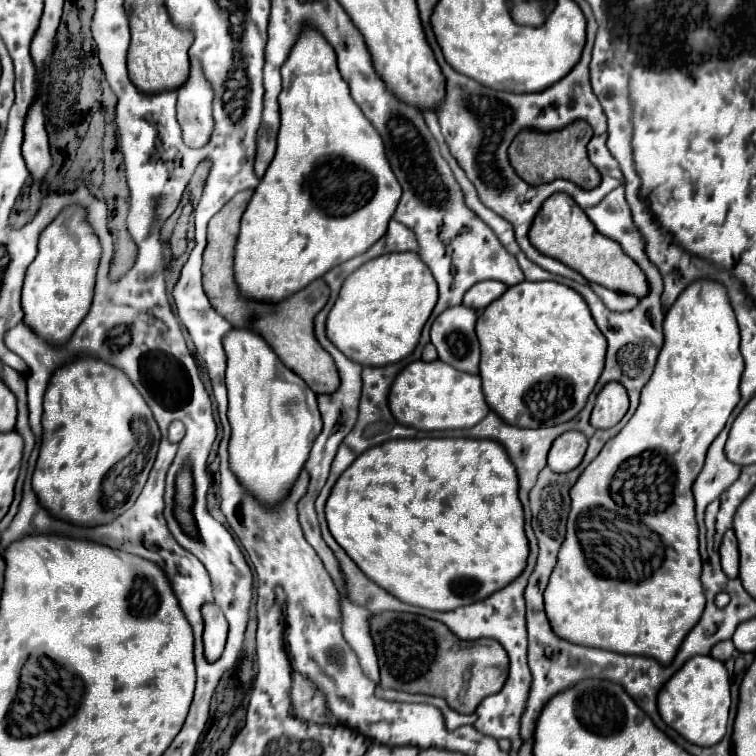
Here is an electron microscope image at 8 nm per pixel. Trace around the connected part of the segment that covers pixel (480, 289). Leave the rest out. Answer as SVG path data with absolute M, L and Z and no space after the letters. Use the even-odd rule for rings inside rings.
M485 280L485 282L477 282L475 286L471 286L463 298L463 306L469 306L473 310L483 310L487 308L495 298L499 298L499 294L503 294L507 290L507 286L503 282L497 280Z

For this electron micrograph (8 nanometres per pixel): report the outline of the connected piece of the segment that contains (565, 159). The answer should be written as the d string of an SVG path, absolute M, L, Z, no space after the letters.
M575 120L571 122L571 126L553 132L523 128L509 146L509 162L527 184L537 186L555 178L565 178L581 188L595 188L599 184L599 172L587 158L587 144L591 138L593 130L585 120Z

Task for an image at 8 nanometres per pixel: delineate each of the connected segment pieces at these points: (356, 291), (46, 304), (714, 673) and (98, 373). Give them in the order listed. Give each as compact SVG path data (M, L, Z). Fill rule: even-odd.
M415 252L385 254L357 268L343 282L339 298L327 318L327 336L353 362L359 362L361 366L387 366L403 360L415 350L421 330L429 320L435 302L437 302L437 282L427 264L419 258L419 254Z
M81 204L65 206L39 234L37 256L25 274L23 320L27 320L27 326L51 344L63 344L71 338L81 318L89 312L99 258L101 242L93 226L87 222L87 208Z
M711 656L689 658L669 680L663 684L657 696L657 708L667 726L677 730L685 740L697 746L713 746L727 732L731 706L729 674L723 662Z
M79 356L53 372L43 398L43 444L33 474L39 502L57 518L95 526L115 520L141 494L161 442L159 426L139 390L123 370L93 356Z

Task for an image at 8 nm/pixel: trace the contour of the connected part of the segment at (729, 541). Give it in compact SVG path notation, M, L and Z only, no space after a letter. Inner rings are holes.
M727 530L719 548L721 554L721 568L729 578L739 576L739 550L737 550L737 538L733 530Z

